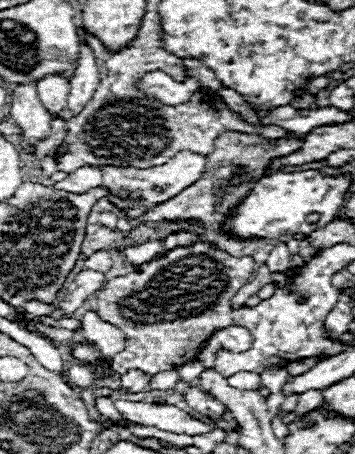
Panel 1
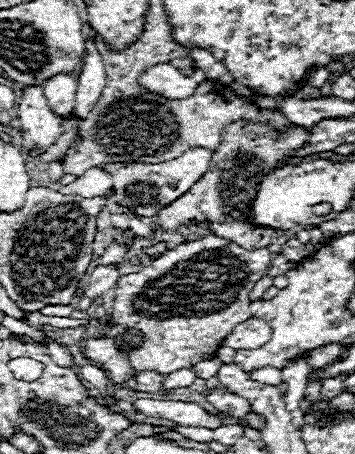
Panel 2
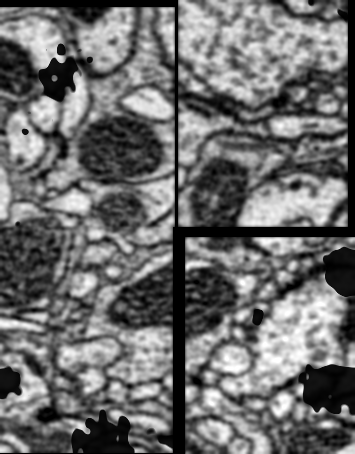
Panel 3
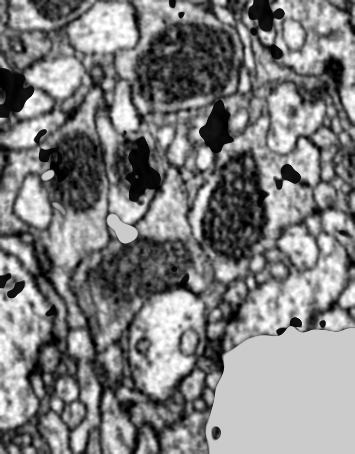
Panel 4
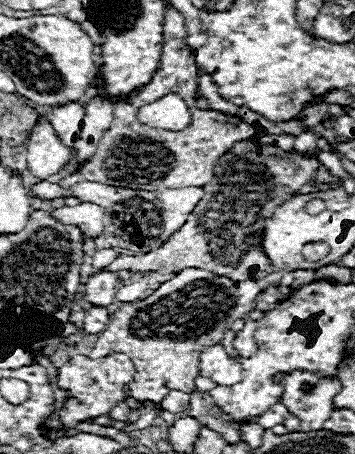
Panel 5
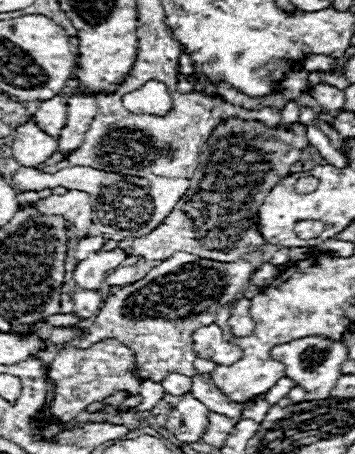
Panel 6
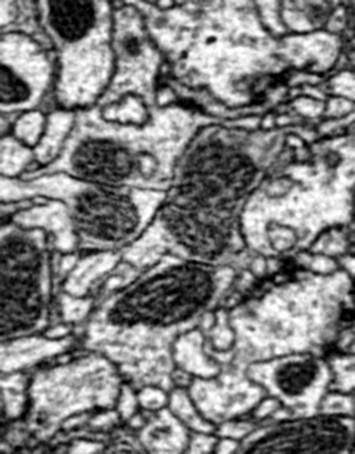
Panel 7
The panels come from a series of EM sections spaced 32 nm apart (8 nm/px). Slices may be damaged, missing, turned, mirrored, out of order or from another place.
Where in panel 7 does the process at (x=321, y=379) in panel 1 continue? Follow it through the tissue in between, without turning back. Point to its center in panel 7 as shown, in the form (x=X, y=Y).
(x=350, y=372)

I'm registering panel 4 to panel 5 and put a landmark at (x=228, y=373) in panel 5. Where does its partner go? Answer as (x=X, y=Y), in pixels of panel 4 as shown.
(x=305, y=252)

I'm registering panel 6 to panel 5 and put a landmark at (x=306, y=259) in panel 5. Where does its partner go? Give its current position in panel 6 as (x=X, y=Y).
(x=302, y=236)

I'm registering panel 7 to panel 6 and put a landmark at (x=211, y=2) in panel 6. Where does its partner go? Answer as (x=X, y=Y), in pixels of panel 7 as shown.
(x=190, y=13)

